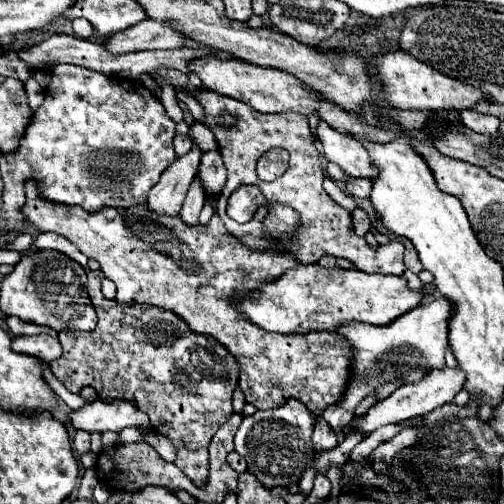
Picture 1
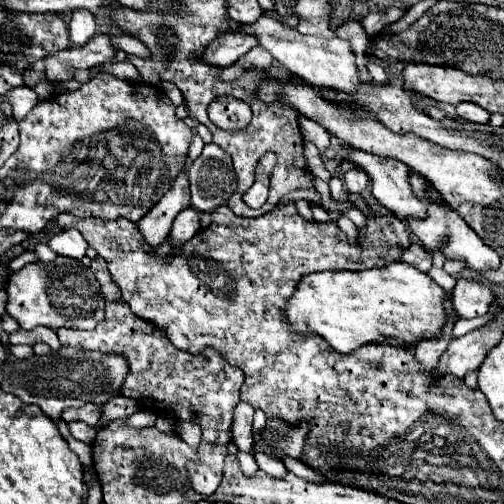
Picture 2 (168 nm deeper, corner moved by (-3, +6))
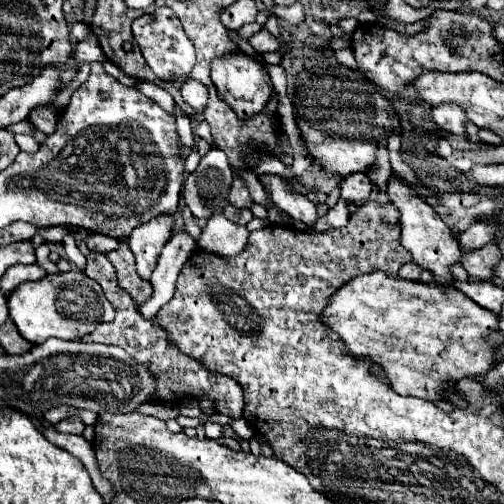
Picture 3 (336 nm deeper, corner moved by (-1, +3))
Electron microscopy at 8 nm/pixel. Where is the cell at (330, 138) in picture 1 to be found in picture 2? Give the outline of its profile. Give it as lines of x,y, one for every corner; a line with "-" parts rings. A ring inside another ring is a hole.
349,150
349,160
353,164
357,164
359,168
363,168
371,182
373,182
373,188
371,188
371,194
377,198
377,202
381,206
385,206
387,210
393,212
393,216
397,216
399,220
407,220
407,218
417,218
417,220
423,220
423,216
427,216
427,206
411,192
411,184
407,180
409,176
409,168
399,162
399,160
393,160
393,158
381,158
381,156
373,156
373,154
367,154
367,152
361,152
361,150

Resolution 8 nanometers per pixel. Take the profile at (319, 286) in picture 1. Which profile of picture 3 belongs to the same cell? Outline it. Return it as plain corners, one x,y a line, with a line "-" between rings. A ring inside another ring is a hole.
373,271
359,275
339,287
321,313
321,323
335,331
339,339
349,347
355,359
369,359
381,369
387,379
387,385
399,395
427,397
437,401
443,393
443,383
451,383
449,397
455,405
465,405
465,401
453,391
453,385
463,377
483,377
493,367
493,357
497,347
485,347
485,335
497,327
497,313
485,311
473,303
459,289
437,283
409,281
401,277
389,277
383,271

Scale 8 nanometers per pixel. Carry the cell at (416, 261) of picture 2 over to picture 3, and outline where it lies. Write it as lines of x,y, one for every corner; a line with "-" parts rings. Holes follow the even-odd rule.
415,261
411,263
405,263
401,269
399,269
399,275
403,279
417,279
417,281
433,281
433,275
429,275
427,269
419,267

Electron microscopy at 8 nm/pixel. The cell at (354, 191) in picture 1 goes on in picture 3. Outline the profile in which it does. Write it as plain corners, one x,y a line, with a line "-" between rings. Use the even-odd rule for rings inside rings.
353,173
347,179
343,179
341,197
345,201
361,203
361,201
367,201
369,195
371,195
371,181
369,181
367,173

